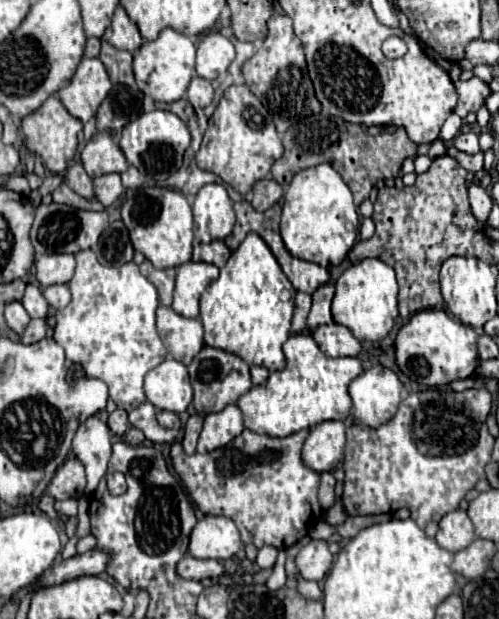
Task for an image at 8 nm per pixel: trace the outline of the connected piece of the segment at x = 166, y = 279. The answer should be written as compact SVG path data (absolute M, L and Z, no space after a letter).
M144 260L144 262L140 264L140 272L156 286L160 304L170 306L170 304L172 304L172 292L174 292L174 276L176 276L176 270L174 270L174 268L156 270L148 260Z

